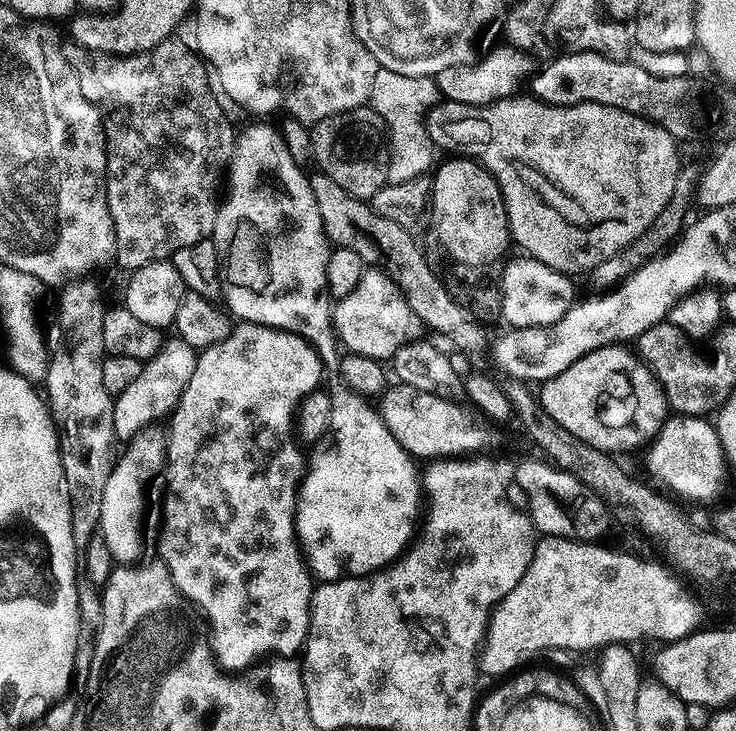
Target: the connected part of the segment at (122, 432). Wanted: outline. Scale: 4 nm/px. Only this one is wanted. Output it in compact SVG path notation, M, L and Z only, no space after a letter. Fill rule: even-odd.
M165 339L160 349L143 361L138 378L134 378L134 382L130 382L130 386L126 386L126 390L122 390L122 394L115 397L114 430L121 437L131 437L147 425L159 421L159 416L165 417L180 401L182 390L186 390L186 382L190 382L190 374L194 374L198 352L185 340L171 339Z

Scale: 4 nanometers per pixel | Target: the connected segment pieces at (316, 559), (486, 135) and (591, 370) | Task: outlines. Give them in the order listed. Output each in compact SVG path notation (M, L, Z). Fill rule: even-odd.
M342 390L340 392L341 393L339 395L338 394L335 395L335 398L333 399L333 402L332 402L332 419L330 421L330 436L332 434L332 441L330 441L329 444L321 443L319 446L316 446L316 447L321 446L321 448L314 449L312 452L312 456L310 452L310 459L307 461L306 471L304 472L302 479L300 480L298 484L298 491L296 494L296 538L300 545L300 550L304 555L304 559L313 577L315 577L315 579L320 582L327 582L330 580L342 580L344 579L345 576L369 576L369 574L371 574L372 572L377 572L380 568L391 564L393 560L397 559L397 557L401 555L401 552L409 545L409 542L413 539L414 528L412 532L412 523L414 523L415 520L417 523L418 512L416 516L416 510L418 508L419 502L420 502L420 505L422 502L422 494L420 491L420 480L418 477L418 468L416 472L415 466L412 465L412 464L415 464L413 457L409 456L406 449L403 448L403 446L400 445L396 441L396 439L394 438L394 434L390 434L390 430L386 426L386 422L384 421L384 419L382 419L382 417L380 416L379 411L377 411L375 407L368 408L367 404L369 403L367 401L362 400L362 398L359 395L357 395L356 392L350 392L347 390Z
M509 98L507 100L495 100L493 104L479 104L470 106L462 102L441 99L427 113L427 128L429 138L437 149L449 148L450 153L459 154L461 157L475 158L481 167L485 168L501 188L502 198L505 202L506 214L511 239L520 243L525 253L533 260L542 262L554 270L565 274L588 274L600 263L605 262L611 256L618 255L624 248L630 246L633 237L646 232L654 218L665 210L674 192L675 179L682 167L678 141L670 135L662 125L649 120L644 116L628 113L626 110L616 109L614 106L600 105L598 102L582 101L580 104L548 104L544 100L529 98Z
M620 342L578 358L574 366L566 366L562 374L543 381L539 388L544 412L558 426L570 430L574 438L603 452L621 454L631 448L643 449L655 440L670 415L668 399L656 376L631 347Z

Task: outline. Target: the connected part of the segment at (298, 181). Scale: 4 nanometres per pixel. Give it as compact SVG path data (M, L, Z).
M252 124L241 127L235 133L234 143L232 145L232 159L228 161L226 169L226 188L228 184L228 197L223 197L222 203L216 210L216 221L214 222L214 230L211 239L220 255L220 275L222 277L222 300L226 305L227 311L237 317L240 322L250 324L265 324L271 328L281 328L283 332L293 332L298 334L302 339L307 340L316 353L320 356L320 361L324 363L325 369L332 370L340 363L341 353L336 352L338 349L338 337L336 329L332 326L332 310L333 305L330 303L328 295L328 287L326 286L326 262L328 261L328 253L330 251L330 241L327 234L324 233L322 226L322 218L318 214L318 206L314 202L314 194L312 193L312 185L309 177L304 177L305 169L294 162L294 158L290 158L290 150L286 150L286 142L284 141L281 129L279 127L271 128L268 124Z

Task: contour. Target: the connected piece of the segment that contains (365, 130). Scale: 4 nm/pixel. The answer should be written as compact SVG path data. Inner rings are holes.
M372 107L351 108L349 112L339 112L330 118L322 118L317 124L311 125L312 160L317 164L323 175L334 178L342 190L346 190L359 200L368 200L375 192L388 183L387 168L391 161L388 130L382 117Z

